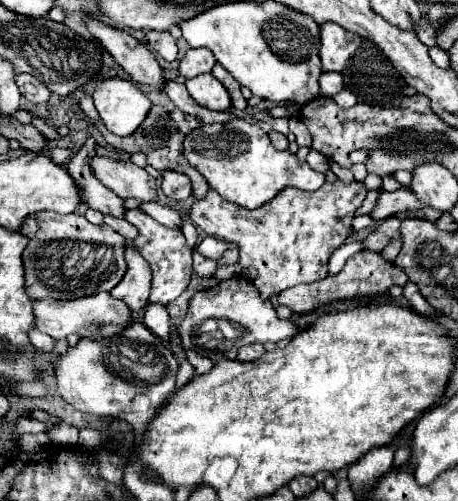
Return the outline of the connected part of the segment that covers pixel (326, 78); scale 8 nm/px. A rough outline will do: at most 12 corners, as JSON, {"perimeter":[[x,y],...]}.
{"perimeter":[[323,72],[319,77],[320,96],[333,98],[345,90],[343,76]]}

